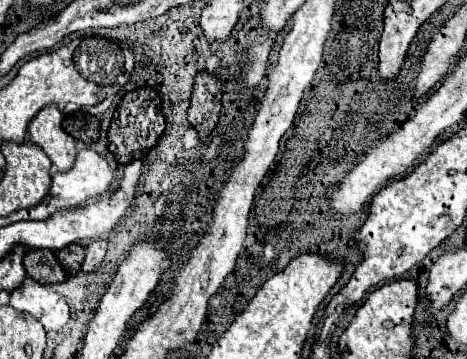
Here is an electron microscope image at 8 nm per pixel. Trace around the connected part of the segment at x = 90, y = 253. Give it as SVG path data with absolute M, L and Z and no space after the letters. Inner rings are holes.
M103 239L93 241L93 243L85 249L85 261L83 261L83 265L81 265L81 271L85 271L85 273L95 271L95 269L103 263L105 253L107 253L107 241L103 241Z

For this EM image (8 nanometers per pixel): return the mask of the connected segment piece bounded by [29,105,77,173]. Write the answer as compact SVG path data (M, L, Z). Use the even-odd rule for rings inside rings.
M55 105L43 107L29 123L29 141L49 155L57 171L65 173L75 163L77 147L75 139L63 131L61 121L63 113Z

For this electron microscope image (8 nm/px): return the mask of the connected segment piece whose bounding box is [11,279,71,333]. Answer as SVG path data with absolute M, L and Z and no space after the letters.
M25 279L21 287L11 291L11 307L33 315L45 331L55 333L61 331L71 317L65 297L33 279Z

